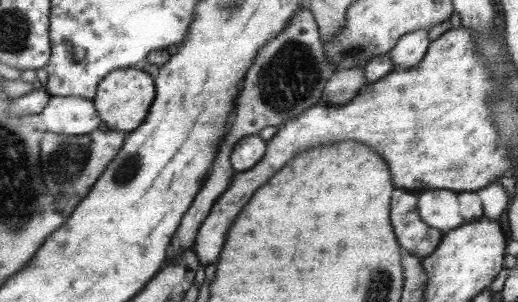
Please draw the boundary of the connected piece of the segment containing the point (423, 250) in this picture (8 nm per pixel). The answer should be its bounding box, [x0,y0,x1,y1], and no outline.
[390,188,444,257]

